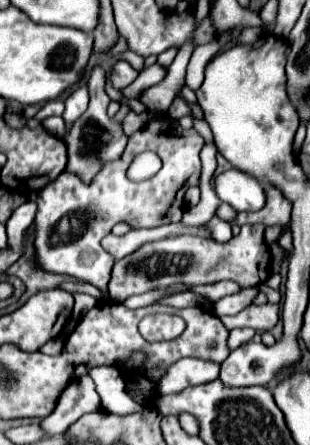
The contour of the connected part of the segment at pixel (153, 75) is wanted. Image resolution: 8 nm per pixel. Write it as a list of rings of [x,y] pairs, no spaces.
[[[152,64],[152,66],[148,66],[148,68],[144,68],[144,72],[138,74],[136,82],[130,84],[130,88],[124,88],[122,94],[124,94],[126,98],[136,98],[136,94],[138,94],[140,90],[150,88],[150,86],[158,84],[160,80],[164,80],[164,78],[166,78],[166,72],[168,72],[168,68],[164,68],[164,66],[160,66],[160,64]]]

